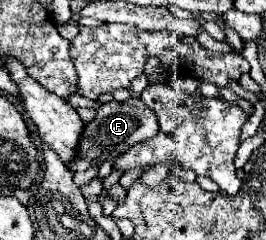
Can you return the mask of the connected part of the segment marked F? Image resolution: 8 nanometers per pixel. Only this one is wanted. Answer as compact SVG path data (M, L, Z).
M129 98L127 102L111 100L107 104L101 104L101 108L97 110L97 116L85 124L79 146L75 150L75 158L67 164L67 168L71 172L85 172L91 166L99 168L105 160L121 156L123 152L127 152L127 148L131 148L137 142L149 140L157 132L159 132L159 124L155 114L147 110L139 98Z

